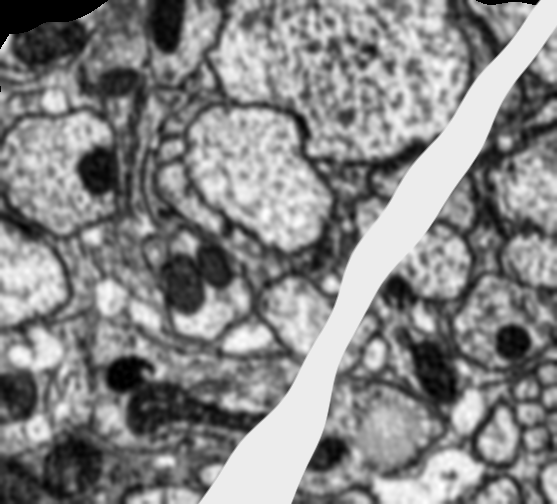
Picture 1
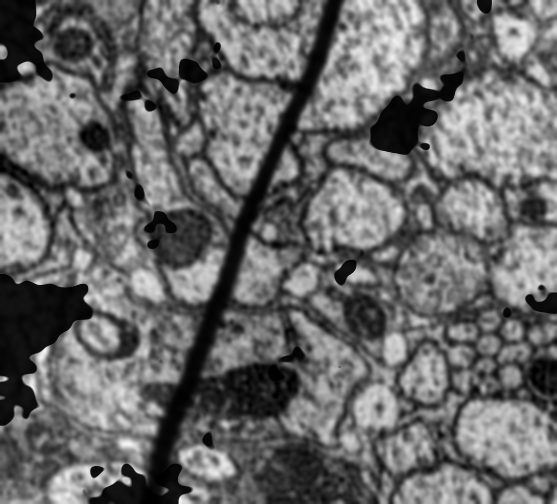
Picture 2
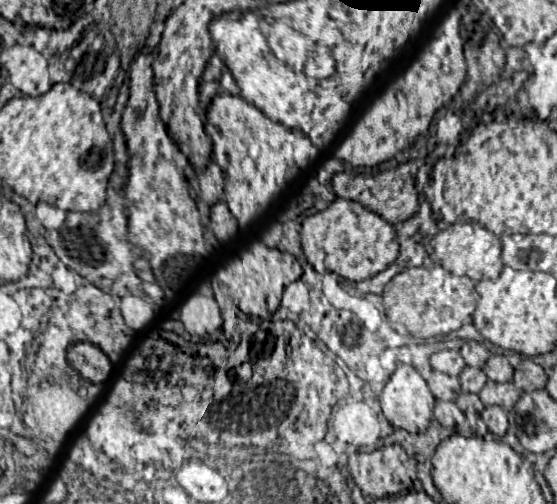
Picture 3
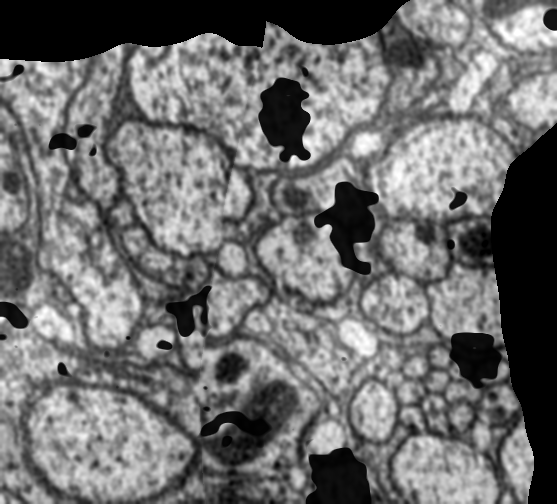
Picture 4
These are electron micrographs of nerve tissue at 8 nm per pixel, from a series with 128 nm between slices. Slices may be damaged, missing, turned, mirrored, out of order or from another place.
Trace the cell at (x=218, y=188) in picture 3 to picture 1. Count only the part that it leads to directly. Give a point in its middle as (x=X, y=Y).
(x=171, y=148)

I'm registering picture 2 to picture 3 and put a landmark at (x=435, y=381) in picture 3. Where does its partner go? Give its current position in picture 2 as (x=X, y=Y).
(x=453, y=351)

